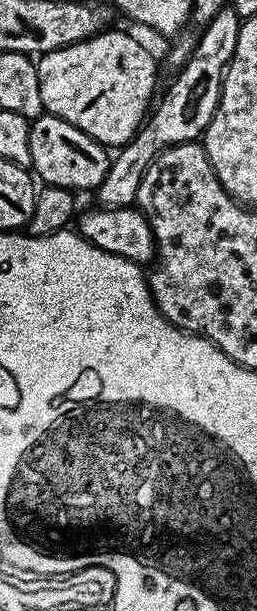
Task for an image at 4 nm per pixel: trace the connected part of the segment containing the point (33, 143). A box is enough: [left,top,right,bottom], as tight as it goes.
[29,112,111,192]

